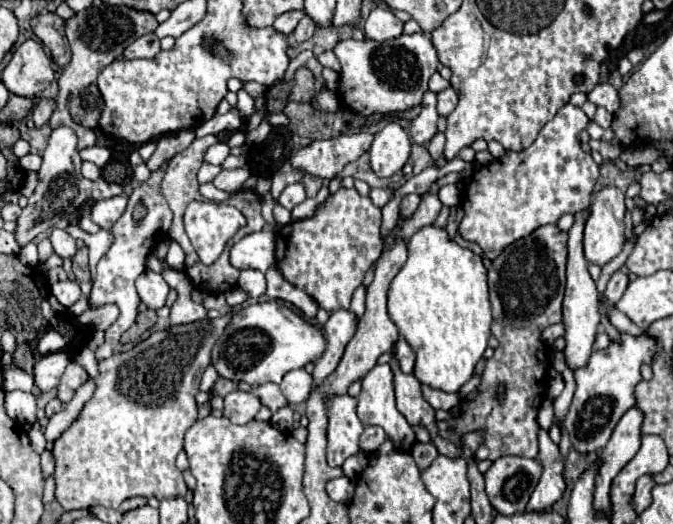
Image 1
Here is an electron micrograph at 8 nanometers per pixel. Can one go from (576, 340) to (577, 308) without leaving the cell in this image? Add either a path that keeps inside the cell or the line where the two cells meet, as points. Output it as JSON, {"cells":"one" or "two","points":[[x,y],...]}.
{"cells":"one","points":[[576,324]]}

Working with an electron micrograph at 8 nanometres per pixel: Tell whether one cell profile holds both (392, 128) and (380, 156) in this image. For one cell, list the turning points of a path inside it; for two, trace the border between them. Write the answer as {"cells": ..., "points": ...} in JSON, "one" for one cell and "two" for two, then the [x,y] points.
{"cells":"one","points":[[386,151]]}

